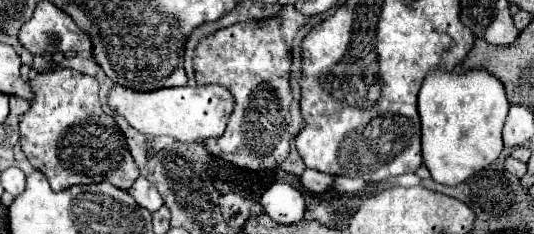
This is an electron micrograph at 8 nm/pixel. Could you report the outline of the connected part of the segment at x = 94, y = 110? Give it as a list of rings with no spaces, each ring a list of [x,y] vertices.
[[[58,68],[46,74],[38,74],[30,81],[35,94],[30,110],[20,118],[20,140],[22,150],[30,164],[40,170],[54,192],[66,190],[74,184],[98,184],[98,182],[110,182],[116,188],[128,190],[132,182],[140,176],[138,166],[134,164],[134,158],[130,156],[124,132],[118,128],[116,120],[108,114],[104,114],[100,104],[100,86],[92,76],[80,74],[76,70]]]

